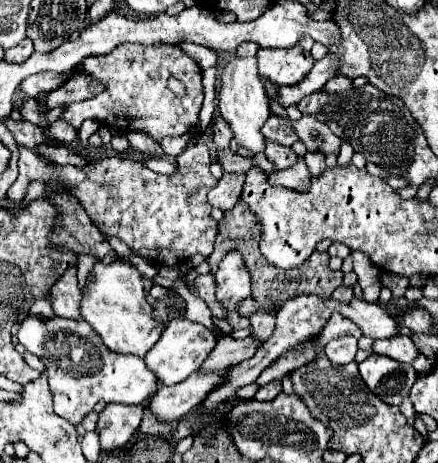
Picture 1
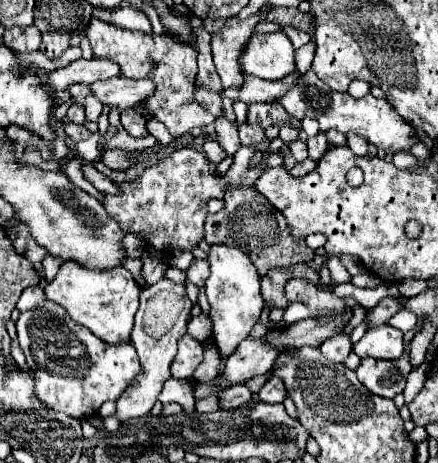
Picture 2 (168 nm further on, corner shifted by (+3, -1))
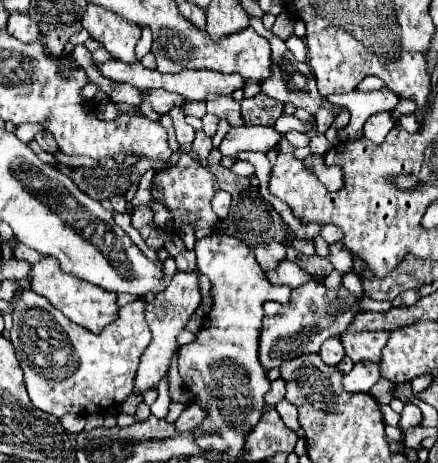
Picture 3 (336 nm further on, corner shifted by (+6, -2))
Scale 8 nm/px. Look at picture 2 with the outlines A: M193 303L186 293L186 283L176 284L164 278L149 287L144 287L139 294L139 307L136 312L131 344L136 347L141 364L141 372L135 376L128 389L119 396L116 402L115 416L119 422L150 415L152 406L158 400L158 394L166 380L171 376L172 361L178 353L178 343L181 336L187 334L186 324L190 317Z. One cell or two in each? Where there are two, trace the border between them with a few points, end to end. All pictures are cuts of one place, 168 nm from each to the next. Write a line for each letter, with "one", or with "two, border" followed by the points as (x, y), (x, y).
A: one

